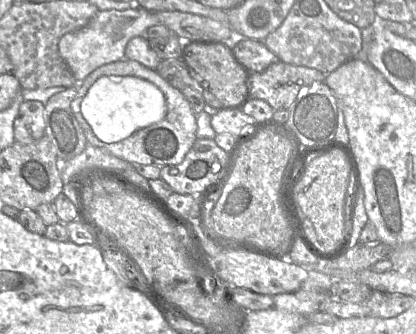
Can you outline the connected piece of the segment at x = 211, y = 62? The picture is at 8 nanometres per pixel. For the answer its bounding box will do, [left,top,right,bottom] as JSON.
[185,43,246,108]

